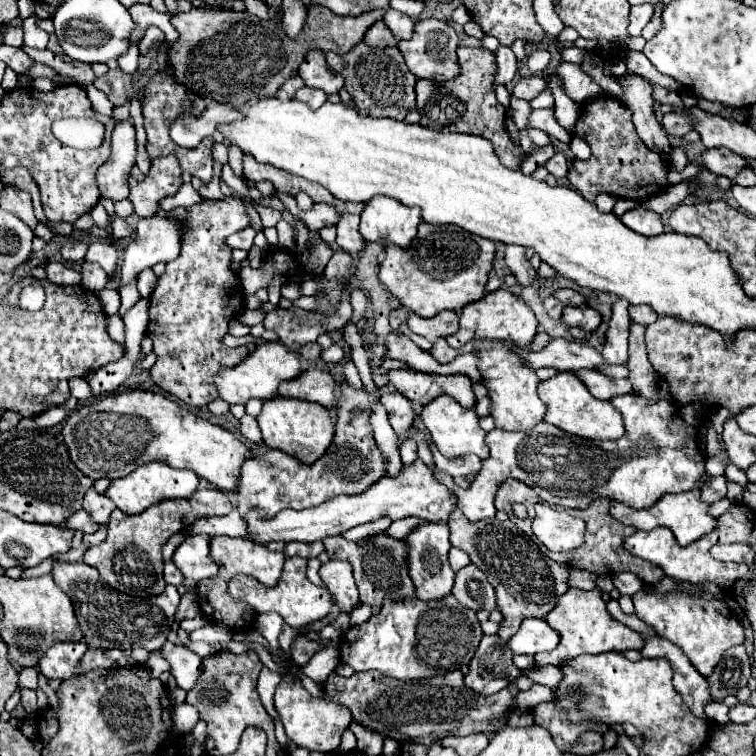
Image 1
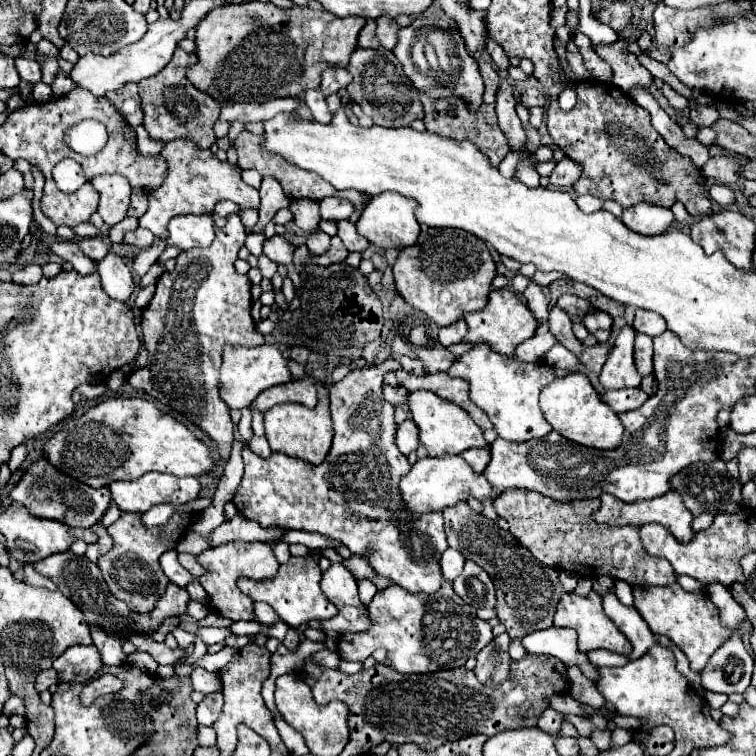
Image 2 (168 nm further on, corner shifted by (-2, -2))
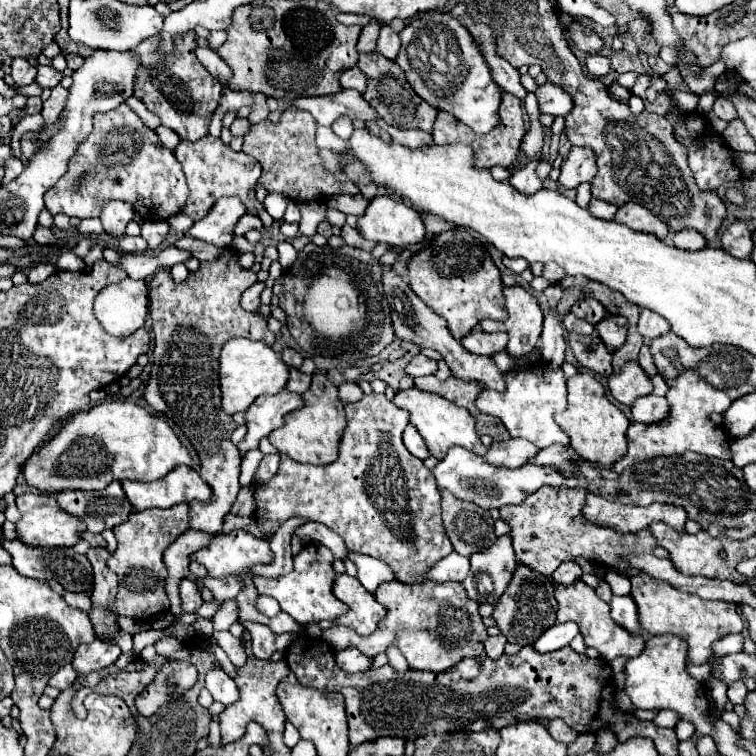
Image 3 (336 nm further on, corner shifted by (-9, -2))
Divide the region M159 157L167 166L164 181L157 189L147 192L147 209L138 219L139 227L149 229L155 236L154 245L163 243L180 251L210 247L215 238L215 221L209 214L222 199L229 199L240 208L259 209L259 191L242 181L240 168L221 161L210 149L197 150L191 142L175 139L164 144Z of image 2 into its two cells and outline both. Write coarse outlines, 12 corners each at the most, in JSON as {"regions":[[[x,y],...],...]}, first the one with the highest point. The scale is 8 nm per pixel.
{"regions":[[[175,139],[164,181],[138,219],[165,239],[176,216],[229,199],[259,209],[259,191],[210,149]],[[209,214],[176,216],[154,245],[180,251],[210,247],[215,221]]]}

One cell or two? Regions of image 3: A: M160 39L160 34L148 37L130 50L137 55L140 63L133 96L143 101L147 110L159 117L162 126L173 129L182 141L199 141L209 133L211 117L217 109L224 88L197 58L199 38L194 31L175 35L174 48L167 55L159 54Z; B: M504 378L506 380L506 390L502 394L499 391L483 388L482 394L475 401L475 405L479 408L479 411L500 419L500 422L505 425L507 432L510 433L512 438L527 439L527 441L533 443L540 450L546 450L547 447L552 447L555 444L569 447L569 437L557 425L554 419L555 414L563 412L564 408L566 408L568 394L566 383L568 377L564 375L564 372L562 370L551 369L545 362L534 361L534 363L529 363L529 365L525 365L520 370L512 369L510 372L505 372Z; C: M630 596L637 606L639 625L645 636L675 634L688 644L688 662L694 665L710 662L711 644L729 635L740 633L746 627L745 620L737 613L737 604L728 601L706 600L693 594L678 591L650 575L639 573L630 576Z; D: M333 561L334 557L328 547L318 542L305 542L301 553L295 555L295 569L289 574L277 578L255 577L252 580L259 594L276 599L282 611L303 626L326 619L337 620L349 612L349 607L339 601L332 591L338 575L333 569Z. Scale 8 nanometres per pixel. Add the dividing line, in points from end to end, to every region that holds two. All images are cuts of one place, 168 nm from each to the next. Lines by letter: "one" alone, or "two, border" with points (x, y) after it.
A: one
B: one
C: one
D: one

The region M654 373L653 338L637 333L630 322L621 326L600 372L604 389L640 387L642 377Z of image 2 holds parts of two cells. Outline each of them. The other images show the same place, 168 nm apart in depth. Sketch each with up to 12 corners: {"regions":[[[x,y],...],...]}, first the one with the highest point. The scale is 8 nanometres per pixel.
{"regions":[[[621,326],[599,375],[604,389],[640,387],[636,332]],[[635,335],[633,358],[640,377],[654,373],[653,338]]]}

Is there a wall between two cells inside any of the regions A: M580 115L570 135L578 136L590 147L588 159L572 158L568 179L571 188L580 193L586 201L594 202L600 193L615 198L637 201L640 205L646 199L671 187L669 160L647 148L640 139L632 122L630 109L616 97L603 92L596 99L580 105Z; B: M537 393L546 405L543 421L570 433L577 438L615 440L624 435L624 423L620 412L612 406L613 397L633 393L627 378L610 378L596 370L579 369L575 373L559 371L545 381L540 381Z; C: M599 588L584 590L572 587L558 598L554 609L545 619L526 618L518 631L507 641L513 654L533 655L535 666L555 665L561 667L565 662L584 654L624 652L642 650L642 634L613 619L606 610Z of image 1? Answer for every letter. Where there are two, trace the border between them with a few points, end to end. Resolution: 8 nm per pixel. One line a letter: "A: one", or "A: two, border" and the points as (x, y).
A: one
B: two, border (576, 372), (576, 376), (592, 395), (610, 401)
C: two, border (544, 620), (555, 630), (559, 640), (552, 650), (539, 652), (534, 656)

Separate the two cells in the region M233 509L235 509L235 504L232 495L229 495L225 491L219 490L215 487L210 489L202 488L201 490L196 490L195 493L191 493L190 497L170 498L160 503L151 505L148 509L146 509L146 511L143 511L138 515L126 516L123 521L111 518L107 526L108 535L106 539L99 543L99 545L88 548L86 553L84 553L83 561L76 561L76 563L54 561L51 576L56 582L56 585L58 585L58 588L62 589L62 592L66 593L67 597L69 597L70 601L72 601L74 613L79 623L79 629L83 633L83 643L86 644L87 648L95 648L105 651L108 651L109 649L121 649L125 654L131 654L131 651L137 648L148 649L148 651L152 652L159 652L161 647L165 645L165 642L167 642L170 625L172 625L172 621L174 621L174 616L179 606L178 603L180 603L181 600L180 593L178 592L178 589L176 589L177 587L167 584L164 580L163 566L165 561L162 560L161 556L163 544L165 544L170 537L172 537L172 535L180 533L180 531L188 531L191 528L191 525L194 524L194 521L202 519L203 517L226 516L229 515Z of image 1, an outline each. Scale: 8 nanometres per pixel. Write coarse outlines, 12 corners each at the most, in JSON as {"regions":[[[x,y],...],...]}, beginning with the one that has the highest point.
{"regions":[[[202,488],[123,521],[83,562],[133,597],[164,592],[161,551],[203,517],[226,516],[232,495]],[[54,561],[83,643],[159,652],[181,600],[174,585],[133,597],[83,561]]]}

